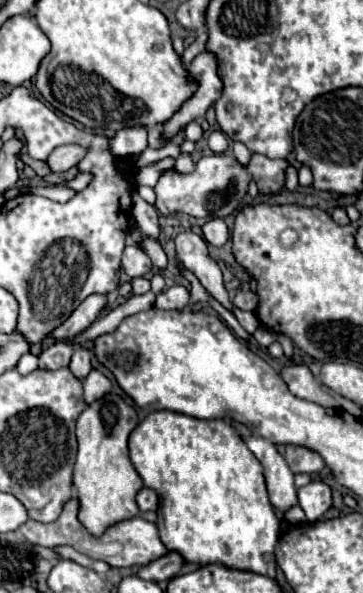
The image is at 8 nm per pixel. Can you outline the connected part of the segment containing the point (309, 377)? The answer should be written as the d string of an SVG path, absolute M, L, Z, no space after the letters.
M287 365L287 367L283 367L281 377L293 395L313 401L321 407L339 407L339 403L333 399L333 395L329 395L327 391L321 389L319 381L313 377L313 373L309 371L307 365Z

